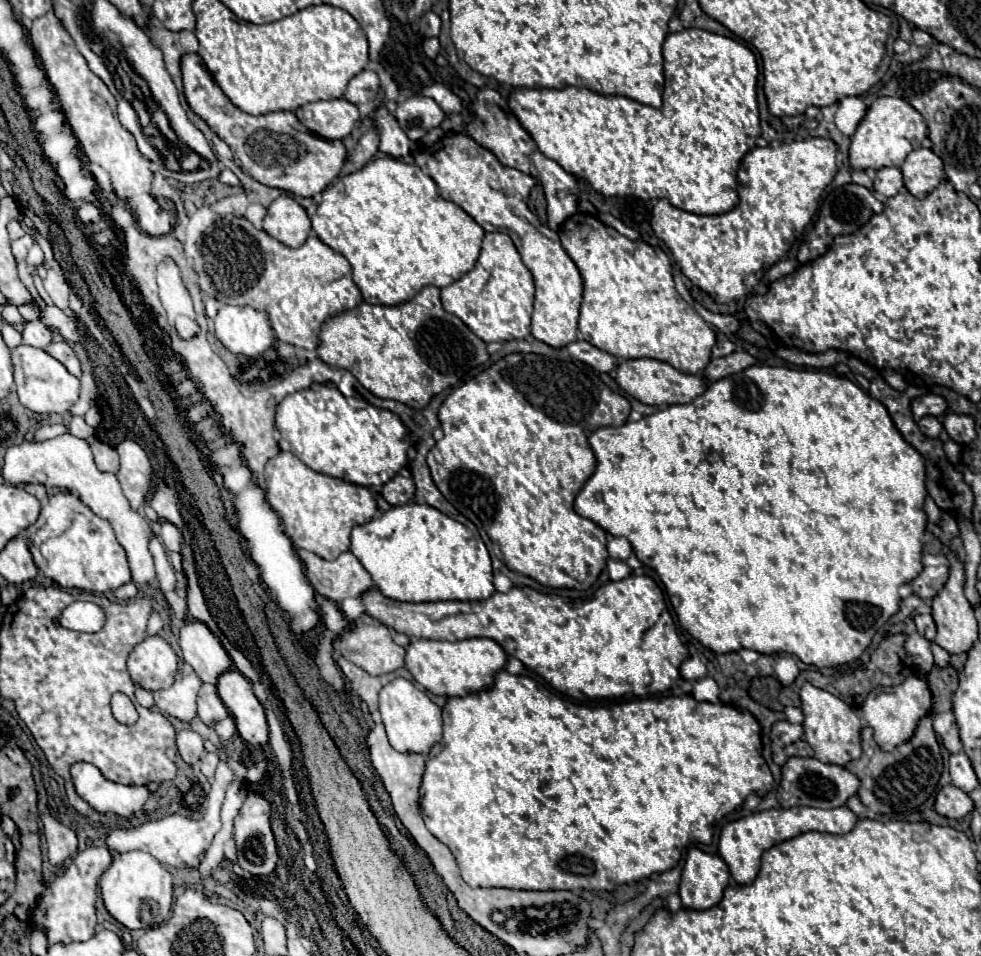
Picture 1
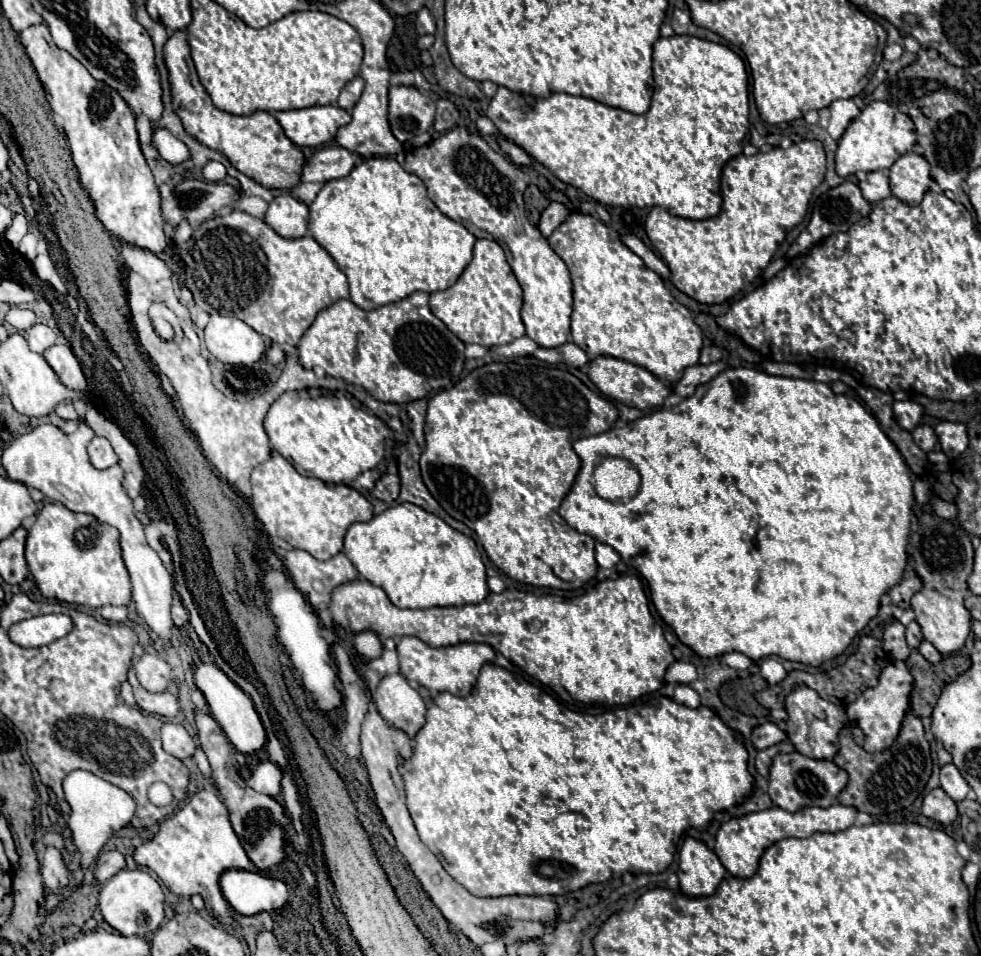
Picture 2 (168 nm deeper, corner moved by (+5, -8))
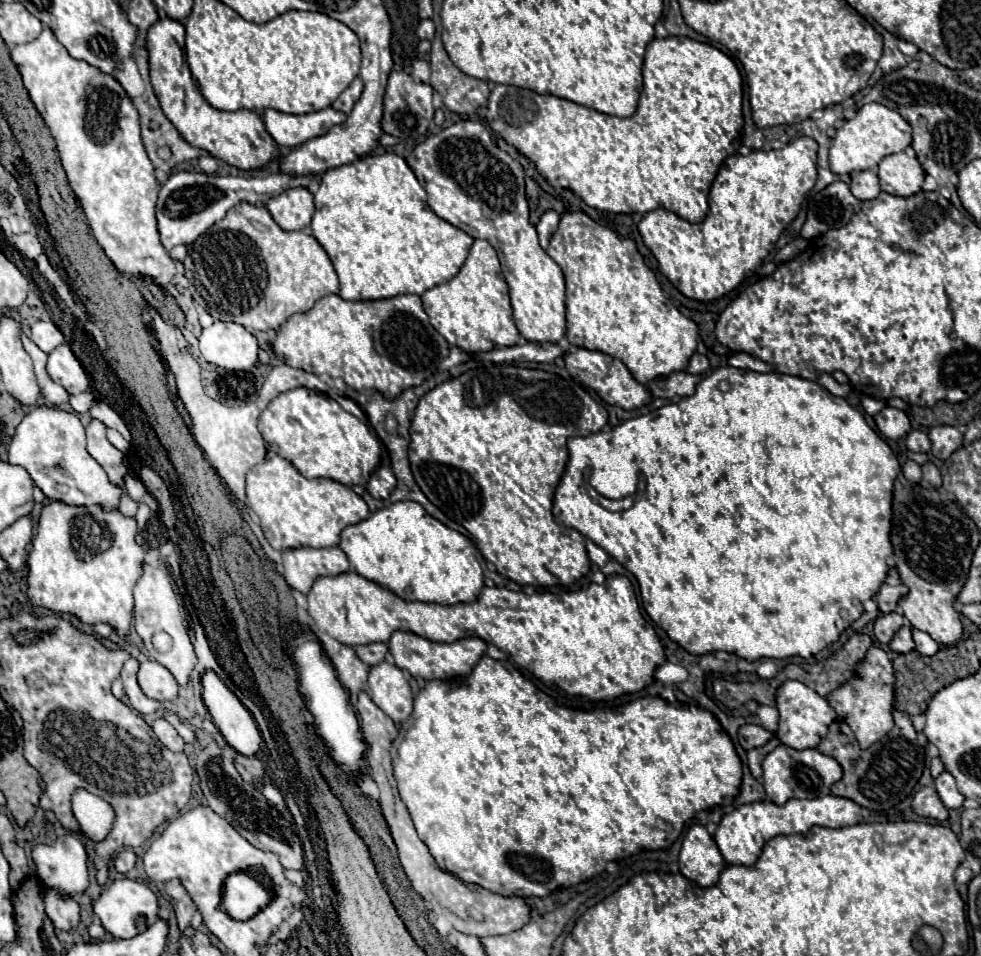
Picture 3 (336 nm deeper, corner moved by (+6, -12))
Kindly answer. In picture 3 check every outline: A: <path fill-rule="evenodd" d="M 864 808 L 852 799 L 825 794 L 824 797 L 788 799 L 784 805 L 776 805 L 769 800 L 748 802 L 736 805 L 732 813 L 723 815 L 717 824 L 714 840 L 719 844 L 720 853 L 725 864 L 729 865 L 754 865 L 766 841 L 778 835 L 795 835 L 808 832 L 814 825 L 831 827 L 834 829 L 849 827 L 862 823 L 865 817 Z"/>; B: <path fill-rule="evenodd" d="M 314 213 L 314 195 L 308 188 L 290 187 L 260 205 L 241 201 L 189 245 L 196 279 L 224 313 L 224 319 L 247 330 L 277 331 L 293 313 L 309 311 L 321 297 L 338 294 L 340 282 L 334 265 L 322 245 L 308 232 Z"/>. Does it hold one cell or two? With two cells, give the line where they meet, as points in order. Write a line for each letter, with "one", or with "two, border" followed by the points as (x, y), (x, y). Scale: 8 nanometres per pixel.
A: one
B: two, border (263, 203), (271, 216), (286, 230), (307, 230)

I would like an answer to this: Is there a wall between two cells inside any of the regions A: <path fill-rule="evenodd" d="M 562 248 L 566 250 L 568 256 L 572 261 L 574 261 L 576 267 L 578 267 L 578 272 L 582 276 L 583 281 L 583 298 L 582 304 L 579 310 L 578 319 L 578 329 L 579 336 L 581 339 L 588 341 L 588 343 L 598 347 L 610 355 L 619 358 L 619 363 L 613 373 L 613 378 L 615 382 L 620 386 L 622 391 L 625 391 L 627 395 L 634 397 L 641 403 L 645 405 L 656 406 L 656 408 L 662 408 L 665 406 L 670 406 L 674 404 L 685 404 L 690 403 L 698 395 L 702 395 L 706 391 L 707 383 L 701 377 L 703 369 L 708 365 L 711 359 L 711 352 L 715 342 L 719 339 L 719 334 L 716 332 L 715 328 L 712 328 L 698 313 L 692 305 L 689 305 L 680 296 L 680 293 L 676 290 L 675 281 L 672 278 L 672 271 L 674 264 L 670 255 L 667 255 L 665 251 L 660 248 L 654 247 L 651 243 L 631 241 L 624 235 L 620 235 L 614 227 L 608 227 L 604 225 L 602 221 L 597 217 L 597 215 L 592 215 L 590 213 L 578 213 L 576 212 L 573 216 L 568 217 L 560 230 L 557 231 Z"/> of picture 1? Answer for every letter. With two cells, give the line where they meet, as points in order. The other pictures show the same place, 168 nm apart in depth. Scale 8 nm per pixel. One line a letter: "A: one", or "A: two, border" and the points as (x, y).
A: two, border (619, 360), (639, 357), (656, 358), (668, 362), (679, 372), (700, 375)

